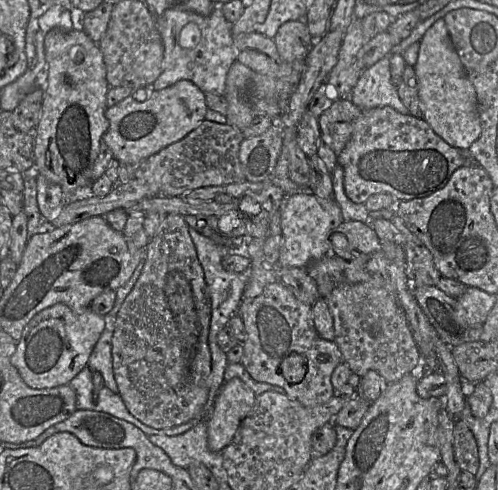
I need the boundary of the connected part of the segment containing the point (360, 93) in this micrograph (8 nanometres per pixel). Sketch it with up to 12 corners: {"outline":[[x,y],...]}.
{"outline":[[389,56],[364,69],[347,99],[361,111],[409,114]]}

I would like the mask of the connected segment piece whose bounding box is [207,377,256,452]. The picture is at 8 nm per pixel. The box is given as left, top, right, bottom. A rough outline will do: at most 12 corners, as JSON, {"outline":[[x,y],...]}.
{"outline":[[239,378],[223,383],[207,421],[208,447],[222,452],[255,399]]}

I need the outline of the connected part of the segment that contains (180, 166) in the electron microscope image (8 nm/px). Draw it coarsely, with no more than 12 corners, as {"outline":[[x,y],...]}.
{"outline":[[205,119],[144,159],[153,197],[245,182],[241,130]]}

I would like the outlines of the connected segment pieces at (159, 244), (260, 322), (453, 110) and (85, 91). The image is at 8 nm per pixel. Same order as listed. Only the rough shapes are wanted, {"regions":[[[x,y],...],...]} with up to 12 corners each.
{"regions":[[[168,214],[120,307],[118,394],[143,424],[203,418],[211,299]],[[276,281],[237,313],[252,379],[307,407],[343,355]],[[444,19],[414,69],[422,118],[468,151],[481,135],[477,94]],[[82,29],[44,38],[33,167],[92,186],[111,86]]]}

